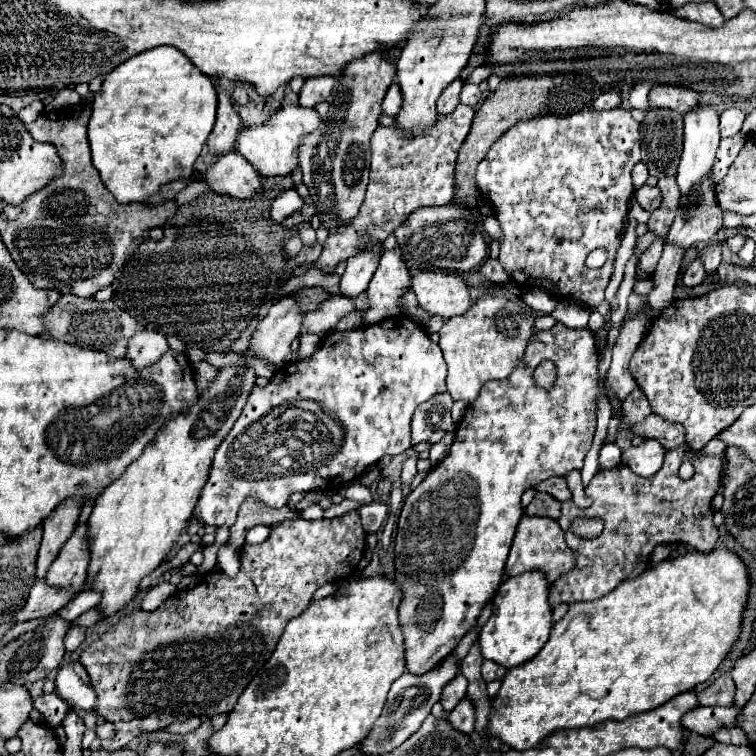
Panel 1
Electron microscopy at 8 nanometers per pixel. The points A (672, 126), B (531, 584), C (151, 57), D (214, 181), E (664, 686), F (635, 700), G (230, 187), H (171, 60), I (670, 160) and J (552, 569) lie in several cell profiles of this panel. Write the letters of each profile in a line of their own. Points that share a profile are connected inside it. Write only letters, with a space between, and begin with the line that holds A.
A I
B
C H
D G
E F
J

